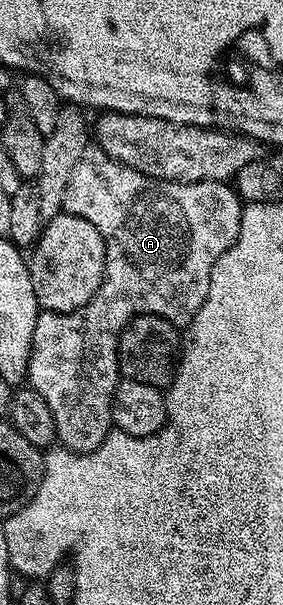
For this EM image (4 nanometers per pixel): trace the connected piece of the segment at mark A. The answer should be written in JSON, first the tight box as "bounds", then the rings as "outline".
{"bounds":[27,145,244,453],"outline":[[[89,145],[86,153],[82,153],[82,161],[74,168],[70,185],[66,185],[64,211],[86,217],[105,239],[104,280],[98,293],[82,309],[65,315],[41,310],[34,325],[27,377],[31,390],[38,392],[46,405],[50,405],[56,438],[69,451],[87,453],[98,449],[98,445],[109,438],[108,430],[113,430],[112,408],[116,388],[122,379],[118,345],[124,326],[135,315],[151,315],[153,311],[164,311],[164,317],[172,315],[172,319],[187,319],[191,323],[198,309],[202,309],[202,301],[206,301],[210,273],[218,257],[222,257],[238,237],[244,208],[231,182],[175,183],[152,179],[138,169],[111,159],[99,145]]]}

